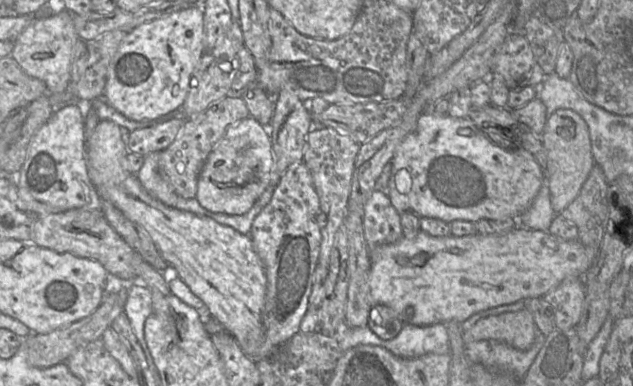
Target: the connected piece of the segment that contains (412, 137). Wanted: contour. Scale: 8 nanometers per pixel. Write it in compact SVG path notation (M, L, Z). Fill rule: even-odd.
M424 111L418 119L416 129L406 136L392 158L388 196L400 214L412 212L419 217L437 218L447 223L455 220L476 223L481 219L519 218L531 205L542 184L541 166L525 148L507 151L493 145L486 133L468 117ZM401 169L407 170L411 176L412 186L408 193L399 192L395 184L395 175Z

